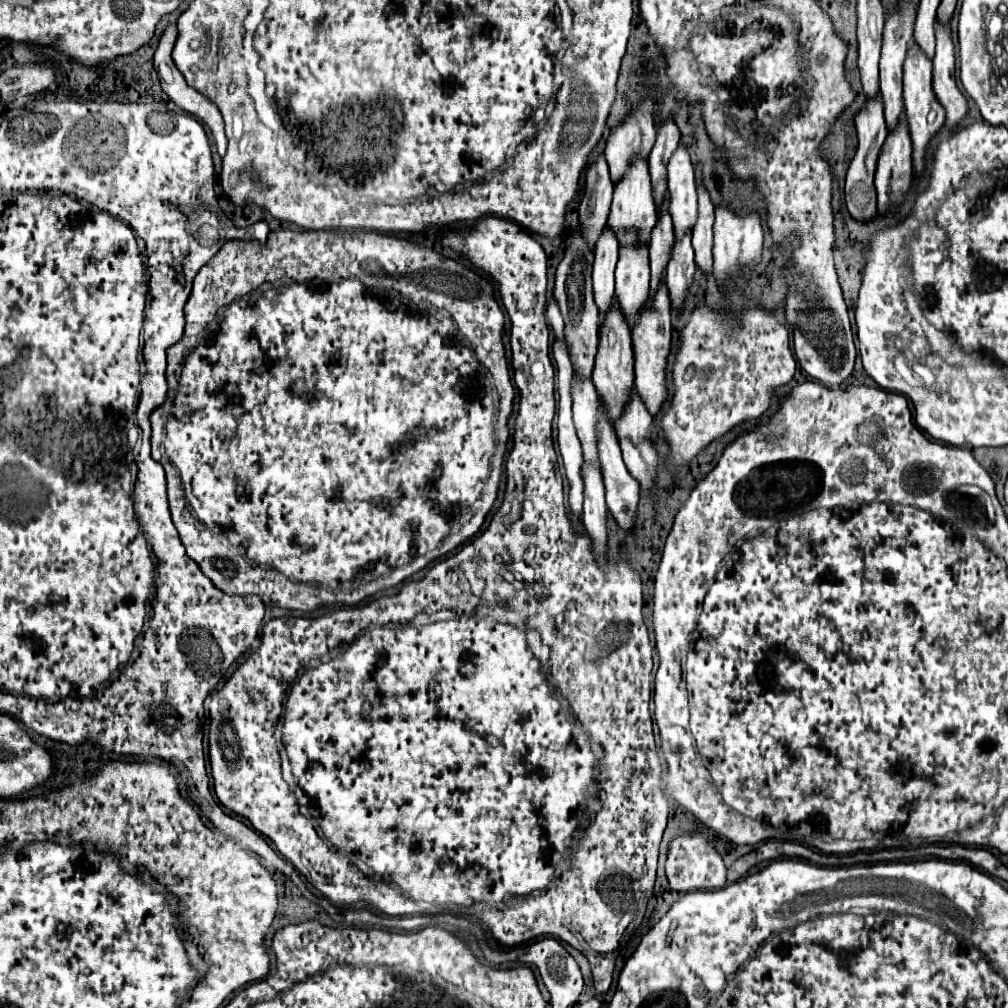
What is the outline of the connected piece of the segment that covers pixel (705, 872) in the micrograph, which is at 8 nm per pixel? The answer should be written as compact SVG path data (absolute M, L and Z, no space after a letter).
M680 831L668 845L666 877L674 891L716 889L726 883L726 867L718 851L708 843L708 839L700 831Z

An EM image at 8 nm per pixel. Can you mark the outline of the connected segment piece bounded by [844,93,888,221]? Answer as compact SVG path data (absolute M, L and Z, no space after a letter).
M874 95L868 97L864 107L856 113L856 131L858 131L858 151L848 167L848 175L846 175L846 205L852 217L856 217L858 221L870 221L876 215L876 189L874 189L874 171L876 171L876 159L880 153L880 147L888 135L888 127L884 121L884 113L882 113L882 95Z

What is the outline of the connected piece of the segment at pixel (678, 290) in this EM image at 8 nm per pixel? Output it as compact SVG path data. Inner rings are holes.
M690 231L682 237L676 239L670 251L670 261L668 261L668 271L666 271L666 285L670 291L670 299L676 305L682 305L688 287L692 283L696 263L694 263L694 249L690 243L692 235Z

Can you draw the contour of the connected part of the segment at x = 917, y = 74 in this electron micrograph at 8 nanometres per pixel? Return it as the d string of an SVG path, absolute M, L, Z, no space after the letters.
M912 43L906 59L904 59L904 113L908 119L908 129L910 129L910 137L912 137L912 149L914 149L914 171L922 171L924 169L924 149L930 141L930 137L940 131L940 127L946 121L946 111L942 109L940 101L934 95L932 89L932 59L926 57L920 49L918 43Z

